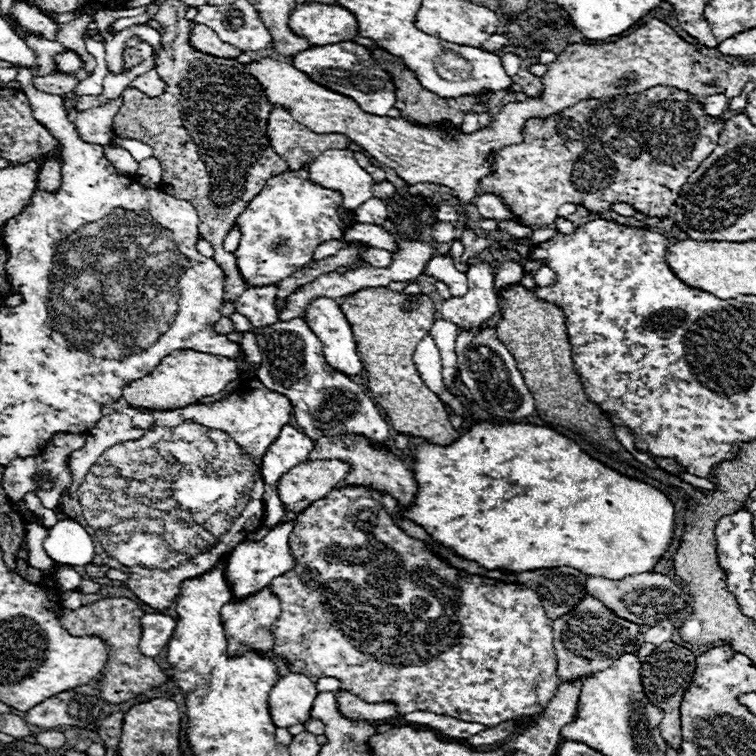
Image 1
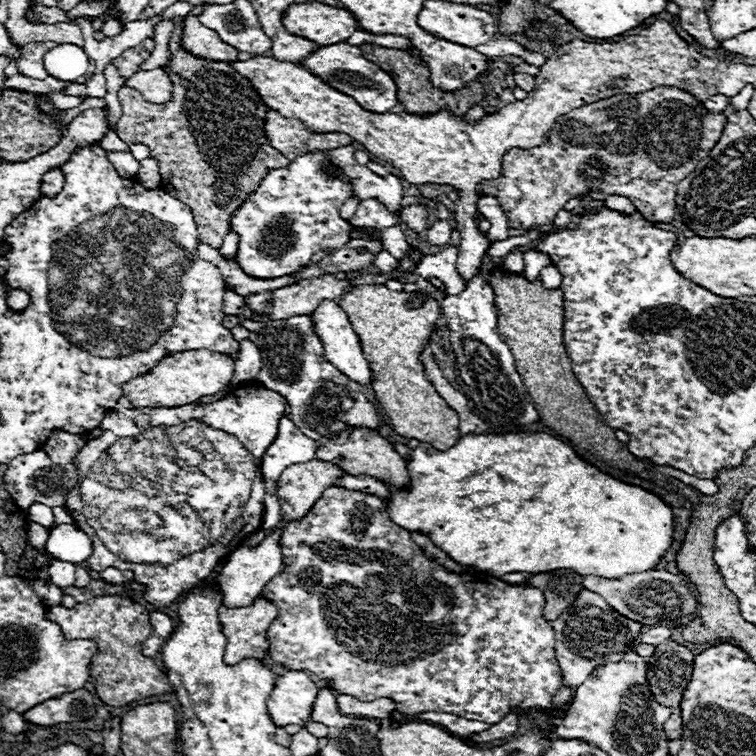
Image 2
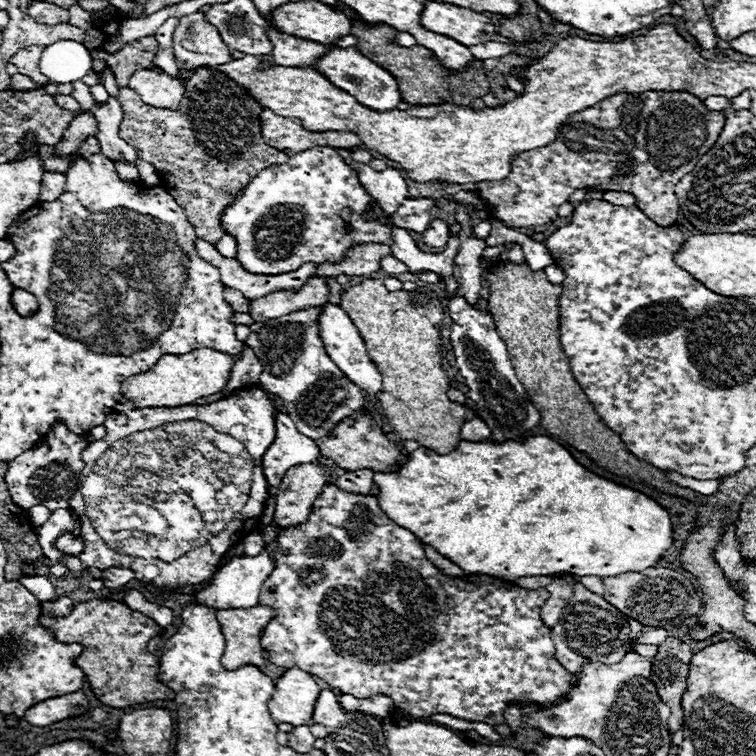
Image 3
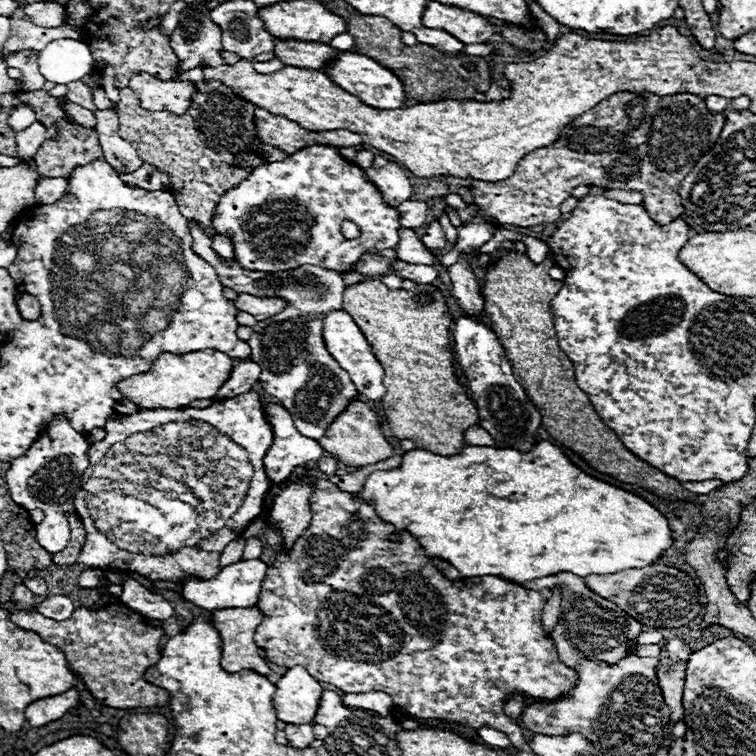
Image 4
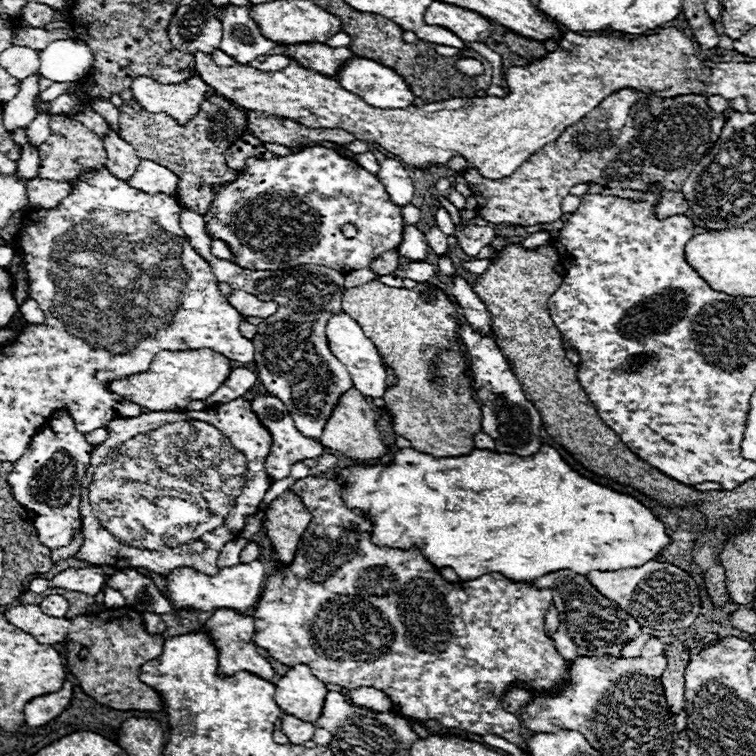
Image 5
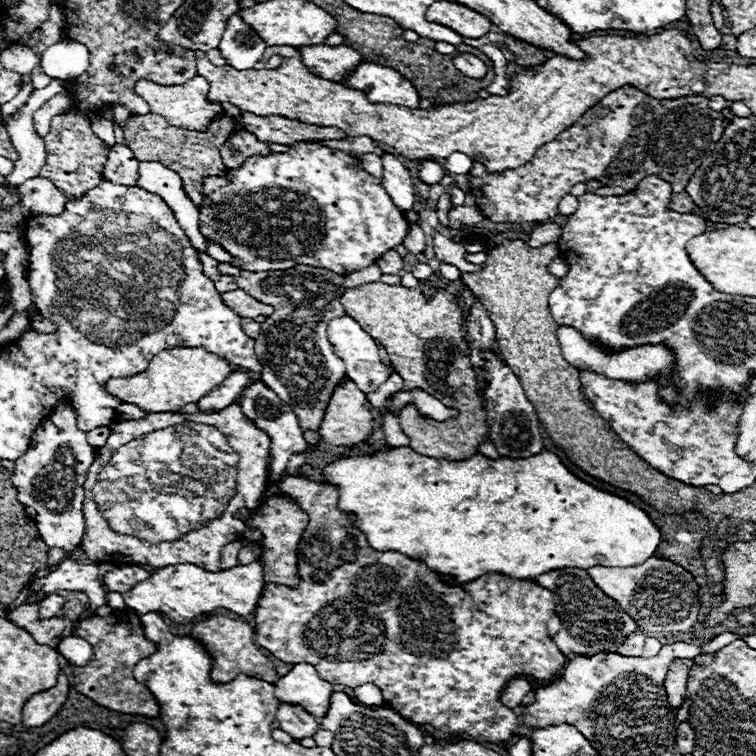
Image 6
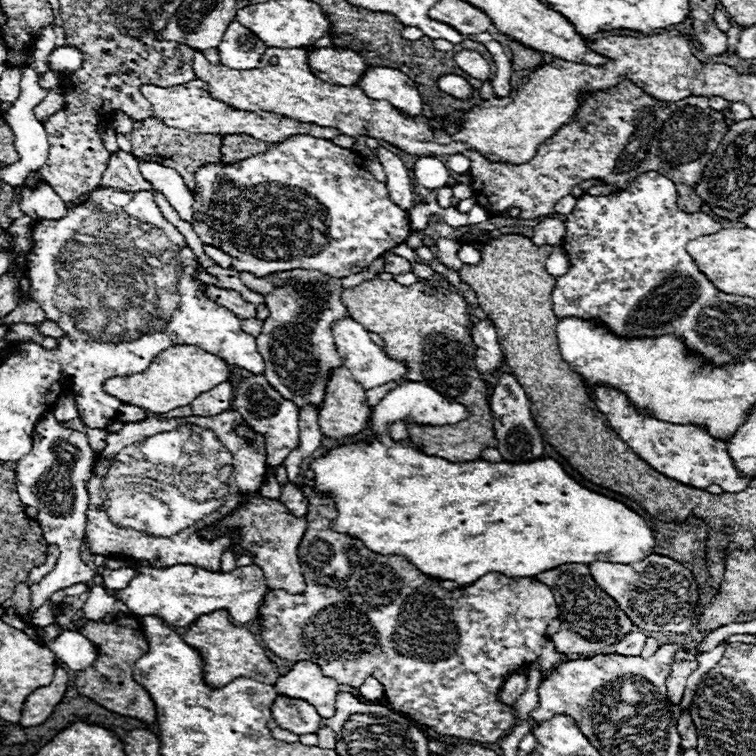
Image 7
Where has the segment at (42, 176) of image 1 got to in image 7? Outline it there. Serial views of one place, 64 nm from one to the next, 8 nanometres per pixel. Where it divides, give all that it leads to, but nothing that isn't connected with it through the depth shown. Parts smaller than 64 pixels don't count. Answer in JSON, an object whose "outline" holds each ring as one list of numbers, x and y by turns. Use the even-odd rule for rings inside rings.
{"outline":[[40,182,36,188,22,186,22,202,20,210,28,214,34,220,58,220,66,214,66,202,54,192,54,188,48,182]]}

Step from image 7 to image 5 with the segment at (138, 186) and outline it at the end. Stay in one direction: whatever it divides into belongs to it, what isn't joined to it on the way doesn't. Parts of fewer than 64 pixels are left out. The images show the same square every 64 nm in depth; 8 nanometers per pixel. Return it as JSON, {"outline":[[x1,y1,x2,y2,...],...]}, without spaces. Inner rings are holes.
{"outline":[[110,126,108,136,104,136,102,140,104,140,104,150,106,150,106,168,110,168,110,172,118,176,120,180,128,180,132,172,136,170,136,166,140,164,136,150,128,142,124,142,112,130,112,126]]}

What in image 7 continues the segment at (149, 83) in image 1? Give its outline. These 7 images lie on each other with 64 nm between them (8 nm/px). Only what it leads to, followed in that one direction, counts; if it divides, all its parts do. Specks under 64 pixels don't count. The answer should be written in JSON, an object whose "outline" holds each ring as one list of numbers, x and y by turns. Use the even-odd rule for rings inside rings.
{"outline":[[194,78,188,84,180,84,180,86,170,86,170,88,162,88,162,86,154,86,154,84,142,84,140,88,142,96,152,104,152,112,156,118,160,118,166,126,172,128,180,128,186,132,194,132,194,134,250,134,256,140,262,142,282,142,288,140,292,136,298,134,308,134,308,136,318,136,318,138,336,138,340,136,338,128,324,128,324,126,316,126,316,124,304,124,280,114,272,114,272,112,242,112,242,110,234,110,228,104,210,98,208,92,208,84]]}

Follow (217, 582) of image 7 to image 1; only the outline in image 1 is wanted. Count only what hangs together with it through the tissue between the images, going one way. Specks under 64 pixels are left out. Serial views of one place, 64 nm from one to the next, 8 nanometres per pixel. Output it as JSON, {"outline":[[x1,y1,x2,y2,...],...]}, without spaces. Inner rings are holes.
{"outline":[[282,522,276,524,268,536,264,536,262,540,246,540,242,544,238,544,238,548,234,548,234,552,230,552,228,556,228,566,226,566,226,578,232,586,234,598,244,598,248,594,254,594,262,588,266,588,272,578,286,574,290,568,296,566,296,560,290,554,290,546,288,546,288,536,294,530,294,522]]}

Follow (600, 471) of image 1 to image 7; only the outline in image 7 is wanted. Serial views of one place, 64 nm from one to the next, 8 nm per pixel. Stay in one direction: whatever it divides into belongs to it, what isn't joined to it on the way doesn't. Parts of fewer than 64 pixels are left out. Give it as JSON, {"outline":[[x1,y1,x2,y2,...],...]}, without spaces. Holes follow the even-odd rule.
{"outline":[[406,382,398,388,394,388,392,392,388,392,378,406,372,408,372,428,378,432,376,440,370,442,354,442,354,444,342,444,334,450,330,450,328,454,316,458,310,468,314,470,314,480,316,480,316,488,322,492,332,492,336,498,336,508,338,508,338,518,334,520,332,528,338,532,346,532,352,536,358,536,366,548,370,548,372,552,378,554,400,554,406,556,418,570,422,570,424,574,438,578,438,580,454,580,460,586,468,586,472,582,476,582,480,576,488,574,488,572,500,572,504,576,510,578,522,578,522,576,536,576,540,572,546,572,550,568,562,566,562,564,592,564,596,560,602,562,612,562,612,564,632,564,638,560,644,560,646,556,650,556,654,552,654,544,656,544,656,536,652,532,652,528,646,524,646,520,636,514,632,508,628,508,626,504,596,494,584,486,580,486,574,478,570,478,564,468,554,460,554,458,538,458,538,460,530,460,530,462,518,462,518,464,510,464,510,462,466,462,466,464,454,464,448,462,444,458,436,458,436,456,426,456,422,454,416,446,412,446,412,442,392,442,388,436,388,422,394,420,404,420,404,418,412,418,414,422,422,422,422,424,454,424,458,420,464,420,468,416,466,408,462,404,456,402,448,402,444,396,440,396,434,388,420,384,420,382]]}

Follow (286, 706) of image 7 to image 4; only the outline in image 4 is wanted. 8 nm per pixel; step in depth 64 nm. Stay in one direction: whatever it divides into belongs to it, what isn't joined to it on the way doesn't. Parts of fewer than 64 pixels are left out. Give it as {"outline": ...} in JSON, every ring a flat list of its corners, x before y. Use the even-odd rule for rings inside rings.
{"outline":[[290,724,286,726,286,738,290,742,290,746,294,748,308,748,310,742,314,742,314,732,312,732,312,726,310,724]]}

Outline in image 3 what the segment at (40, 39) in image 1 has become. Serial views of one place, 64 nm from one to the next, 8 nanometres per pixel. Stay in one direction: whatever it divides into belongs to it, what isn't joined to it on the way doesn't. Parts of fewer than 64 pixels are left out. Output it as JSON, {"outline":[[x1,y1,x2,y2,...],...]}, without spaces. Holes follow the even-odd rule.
{"outline":[[42,46,22,48,22,50,18,50,18,52,10,58,10,64,14,64,20,74,30,76,34,82,46,84,46,76,42,76,42,72,40,72,40,54,42,54,42,52,44,52]]}

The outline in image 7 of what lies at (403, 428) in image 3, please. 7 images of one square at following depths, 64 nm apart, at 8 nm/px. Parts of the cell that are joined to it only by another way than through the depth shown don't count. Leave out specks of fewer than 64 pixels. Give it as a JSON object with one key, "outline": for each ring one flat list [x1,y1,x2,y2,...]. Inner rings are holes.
{"outline":[[376,278,344,290,342,304,346,304,350,318,358,320,368,332,380,334,386,342,386,354,392,360,406,364,406,380,428,384,446,396,446,400,466,406,468,418,448,426,422,426,406,420,404,424,412,444,424,454,446,458,450,462,476,460,484,448,496,448,488,386,474,364,476,348,470,342,470,314,462,296,438,288,430,280,420,280,414,286,400,286,394,280,384,282]]}

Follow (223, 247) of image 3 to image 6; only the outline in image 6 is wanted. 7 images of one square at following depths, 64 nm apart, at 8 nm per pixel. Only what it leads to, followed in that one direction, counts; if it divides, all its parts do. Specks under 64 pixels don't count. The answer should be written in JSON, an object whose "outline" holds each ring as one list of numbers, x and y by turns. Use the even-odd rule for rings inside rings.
{"outline":[[210,242,210,244,208,244,208,254,210,254,214,260,218,260,218,262,232,262,232,256,230,256,220,244]]}

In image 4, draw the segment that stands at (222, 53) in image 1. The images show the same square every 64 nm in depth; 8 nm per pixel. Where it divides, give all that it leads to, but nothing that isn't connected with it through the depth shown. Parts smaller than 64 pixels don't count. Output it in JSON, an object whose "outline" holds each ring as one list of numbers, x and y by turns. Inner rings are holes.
{"outline":[[196,6,180,14,180,24,170,36,170,46,178,56,182,72,202,66,220,66,222,58,222,32,210,20,210,10]]}

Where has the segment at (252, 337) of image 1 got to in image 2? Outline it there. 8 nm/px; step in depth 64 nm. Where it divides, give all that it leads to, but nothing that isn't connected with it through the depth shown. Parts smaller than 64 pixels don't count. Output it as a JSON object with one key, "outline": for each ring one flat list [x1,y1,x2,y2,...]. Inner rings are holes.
{"outline":[[248,338,242,340,240,342,240,352,238,352,238,358,236,358,236,368,234,368,234,380,230,382,230,386,238,386,242,382,256,380,260,368,262,368,260,350]]}

